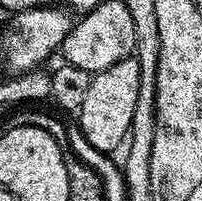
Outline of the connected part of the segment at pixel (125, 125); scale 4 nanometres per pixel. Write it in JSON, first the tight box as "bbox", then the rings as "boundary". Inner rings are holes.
{"bbox":[76,57,140,153],"boundary":[[[131,57],[116,61],[112,69],[97,72],[88,85],[88,94],[84,96],[84,105],[76,113],[76,122],[84,137],[99,151],[114,153],[127,142],[132,113],[136,113],[136,96],[140,94],[140,65]],[[122,143],[122,144],[121,144]]]}

